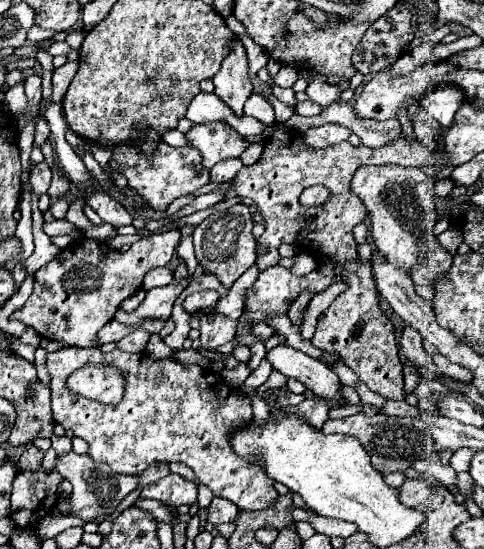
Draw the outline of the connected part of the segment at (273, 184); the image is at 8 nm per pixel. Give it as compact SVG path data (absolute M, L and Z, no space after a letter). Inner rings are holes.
M280 126L278 132L274 132L266 140L260 160L252 166L244 166L236 174L234 188L224 196L224 200L234 198L234 196L246 196L246 198L254 200L254 204L258 206L265 221L265 232L260 238L260 244L266 246L266 252L260 256L260 260L256 264L260 270L266 270L266 268L278 264L278 260L280 260L278 246L282 242L302 243L303 247L308 247L310 253L317 254L319 262L322 263L319 265L319 271L312 271L312 274L308 274L308 276L286 276L280 284L268 284L268 278L260 278L260 280L264 280L266 288L258 288L258 280L256 280L256 284L252 286L252 292L248 294L248 300L246 300L246 310L252 314L242 316L238 320L238 328L242 328L246 324L252 326L254 322L260 322L262 316L258 316L258 312L268 312L268 314L286 312L288 304L292 300L296 300L296 296L302 290L308 288L308 290L320 292L344 276L346 260L356 258L358 244L354 242L352 228L356 224L366 222L364 202L350 190L350 182L352 182L352 176L358 166L362 166L362 164L428 166L430 156L432 156L432 152L428 152L426 146L422 146L420 142L410 144L410 142L406 142L404 136L398 138L396 142L390 142L390 144L378 148L378 150L372 150L366 146L354 148L350 142L338 142L328 148L310 150L308 146L304 146L302 138L296 138L298 134L300 134L298 130L282 132L282 126ZM312 184L328 186L330 198L322 206L308 206L308 212L296 212L294 204L300 202L298 199L302 190ZM310 215L314 215L314 217L309 218ZM348 244L350 244L350 248L348 248Z

